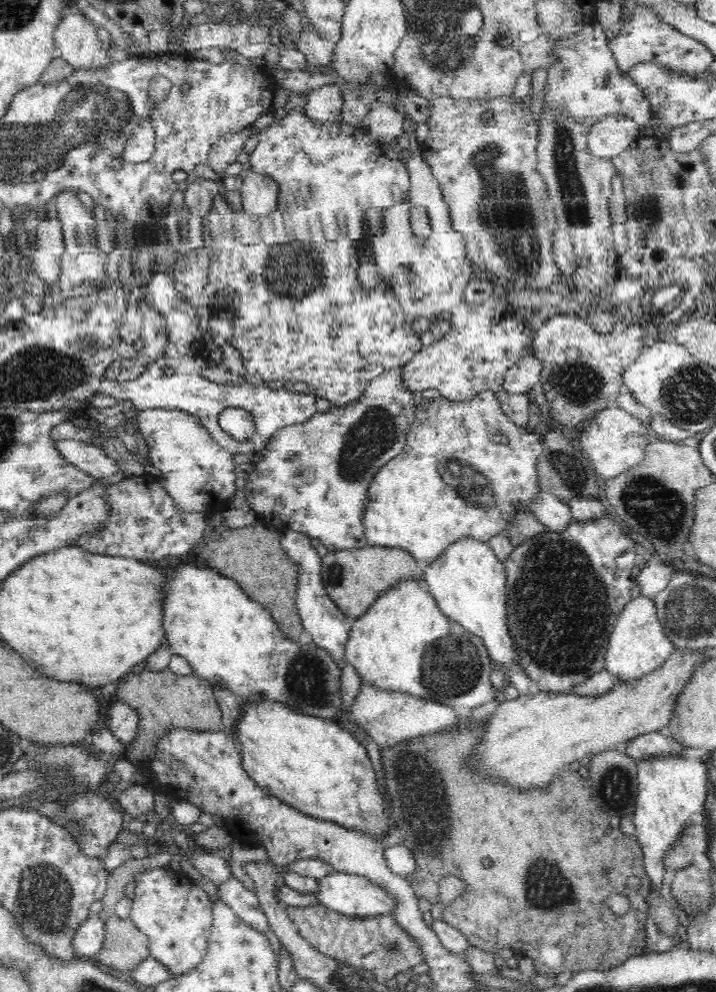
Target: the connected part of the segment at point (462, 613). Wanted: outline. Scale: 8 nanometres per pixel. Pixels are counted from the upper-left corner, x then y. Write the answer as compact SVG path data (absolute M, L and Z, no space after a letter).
M470 535L461 537L450 544L440 557L432 560L424 572L423 580L428 584L428 589L442 612L450 620L455 620L468 632L475 634L478 639L482 639L494 665L507 673L509 684L520 694L528 693L533 680L520 669L512 635L508 631L505 564L497 557L490 544Z

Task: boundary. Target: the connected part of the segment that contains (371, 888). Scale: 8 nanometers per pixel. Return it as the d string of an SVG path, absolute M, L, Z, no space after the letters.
M334 872L319 880L319 889L315 893L304 894L298 892L288 885L282 883L277 890L277 898L288 906L309 907L316 906L318 903L326 908L331 908L336 912L350 917L373 917L380 915L390 915L399 905L399 900L387 889L374 884L365 876L358 876L343 872Z

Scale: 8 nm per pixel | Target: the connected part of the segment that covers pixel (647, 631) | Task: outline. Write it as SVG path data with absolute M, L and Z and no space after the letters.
M641 594L624 605L624 610L614 625L604 660L605 669L613 674L617 681L638 680L640 676L660 668L674 650L674 643L660 622L655 599Z

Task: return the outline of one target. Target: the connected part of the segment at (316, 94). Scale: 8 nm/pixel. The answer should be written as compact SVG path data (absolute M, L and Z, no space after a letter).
M338 83L326 84L308 93L304 108L314 120L340 122L344 102L344 91Z

